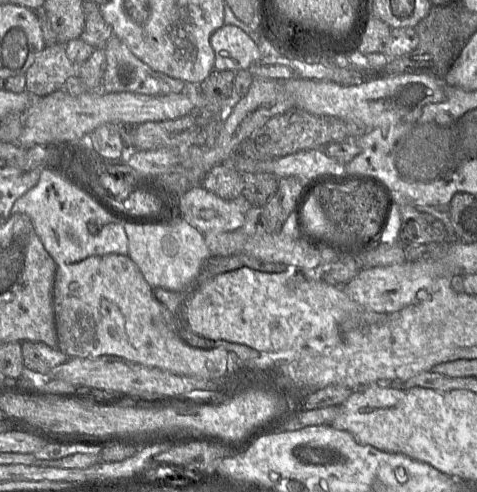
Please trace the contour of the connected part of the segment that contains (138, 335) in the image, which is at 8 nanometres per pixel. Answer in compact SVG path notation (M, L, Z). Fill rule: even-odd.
M107 254L95 255L85 258L82 261L69 265L60 265L58 275L55 275L53 286L53 306L55 314L55 326L58 339L58 347L69 358L95 358L100 356L117 356L126 360L145 365L148 367L160 368L169 372L191 377L199 377L209 381L220 381L221 384L228 375L228 351L222 347L213 349L201 349L187 344L177 333L177 314L174 315L161 302L154 293L154 289L147 283L139 268L128 255Z

